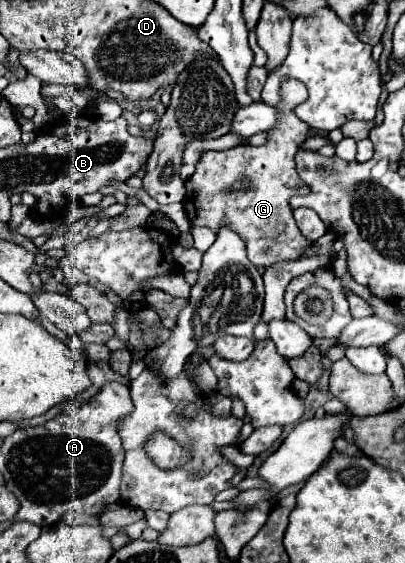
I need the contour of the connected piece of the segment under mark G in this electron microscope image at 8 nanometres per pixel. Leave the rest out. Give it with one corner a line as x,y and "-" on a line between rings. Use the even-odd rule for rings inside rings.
295,78
285,80
285,84
281,84
281,104
277,104
281,120
277,128
269,130
267,144
259,148
249,148
249,144
245,144
221,152
205,152
195,174
185,182
185,212
191,224
207,226
213,232
217,232
221,224
229,224
247,242
247,256
255,266
269,266
279,260
299,258
301,252
311,244
301,236
289,208
291,196
309,194
309,188
299,178
293,162
299,144
313,130
293,114
293,108
307,98
308,90
303,82
-
241,178
249,178
255,188
247,192
229,190
231,184

